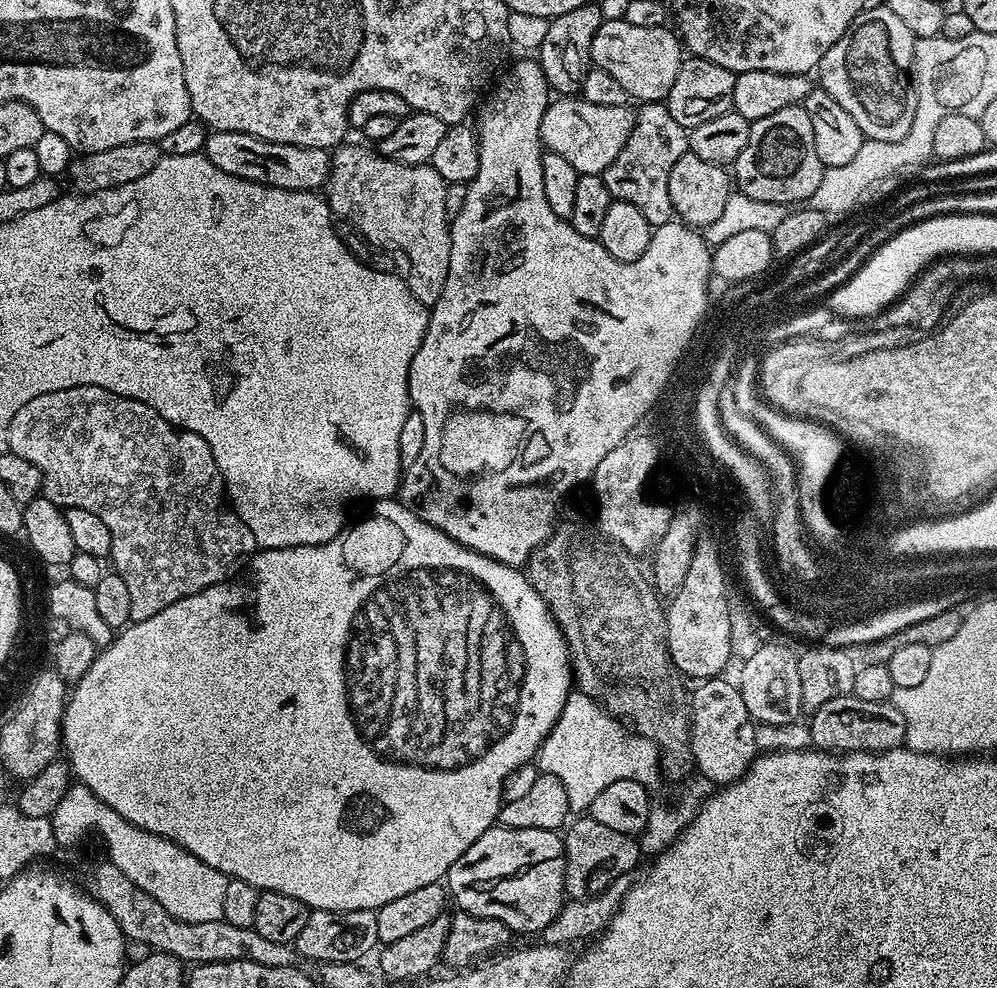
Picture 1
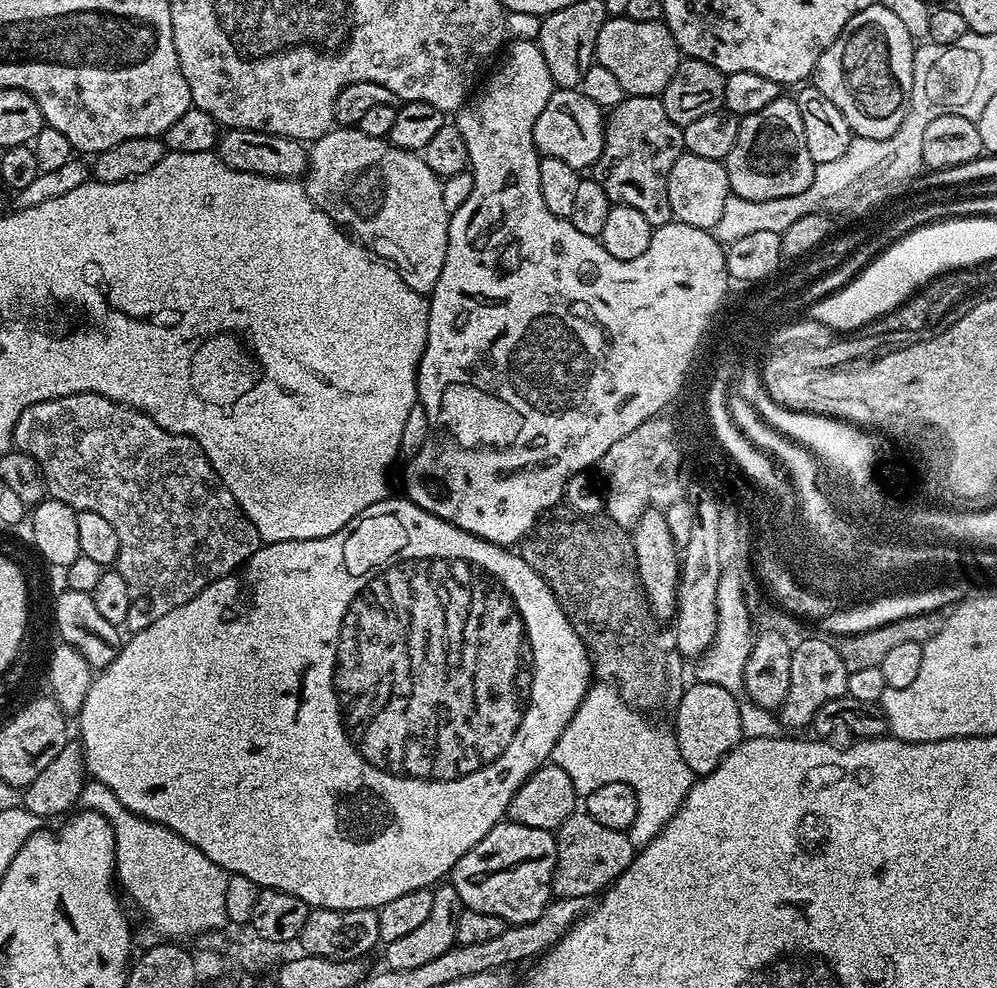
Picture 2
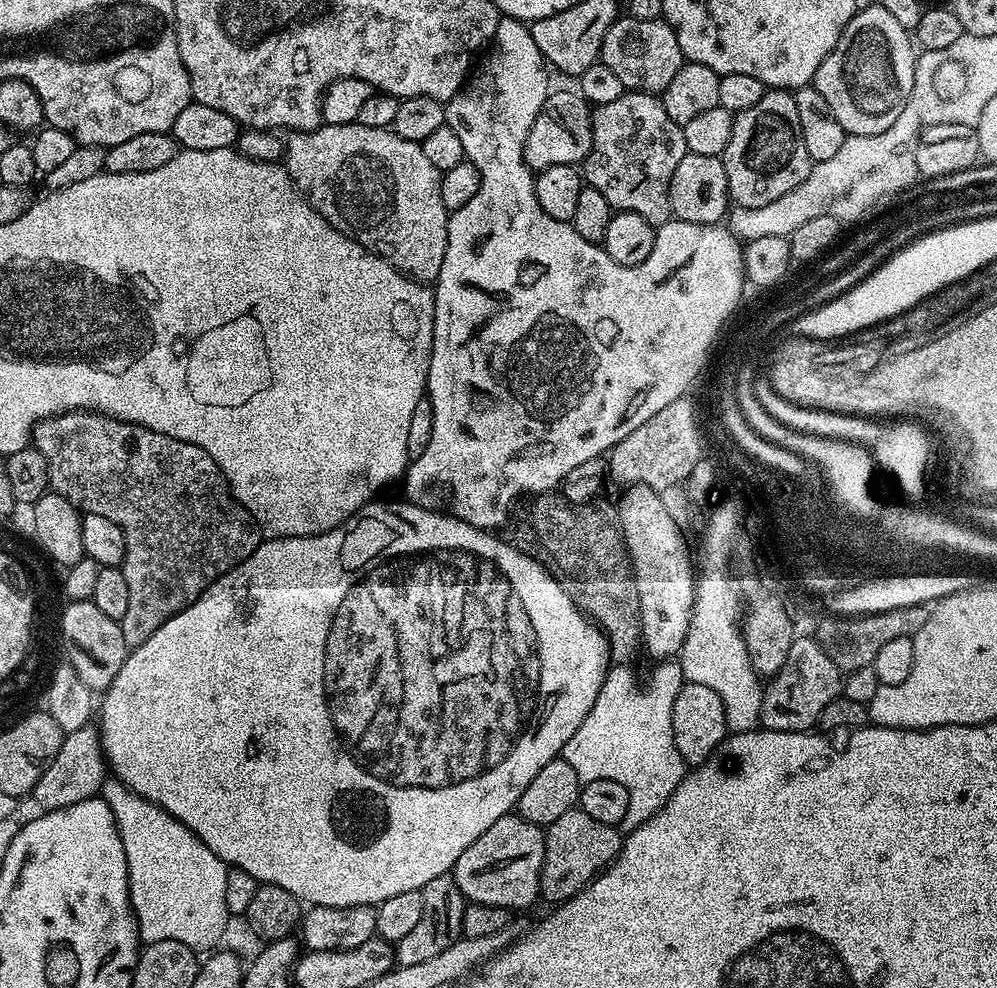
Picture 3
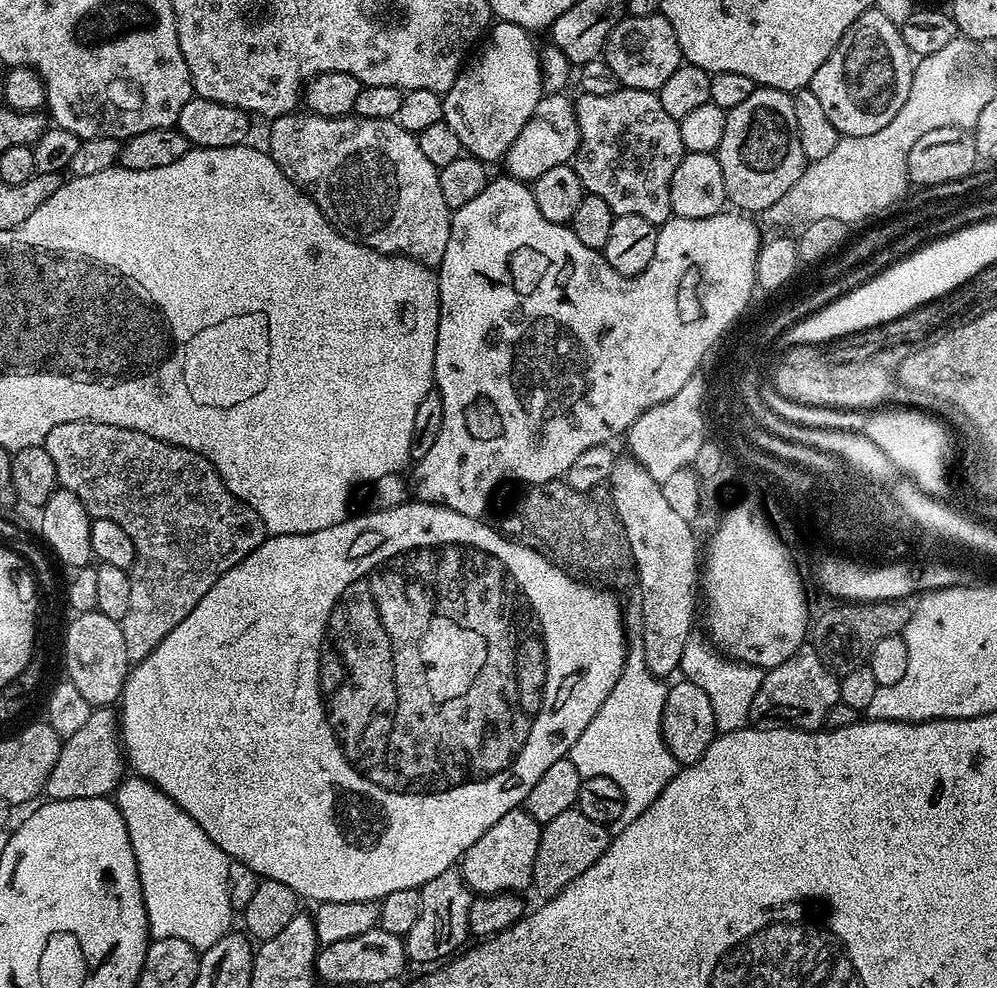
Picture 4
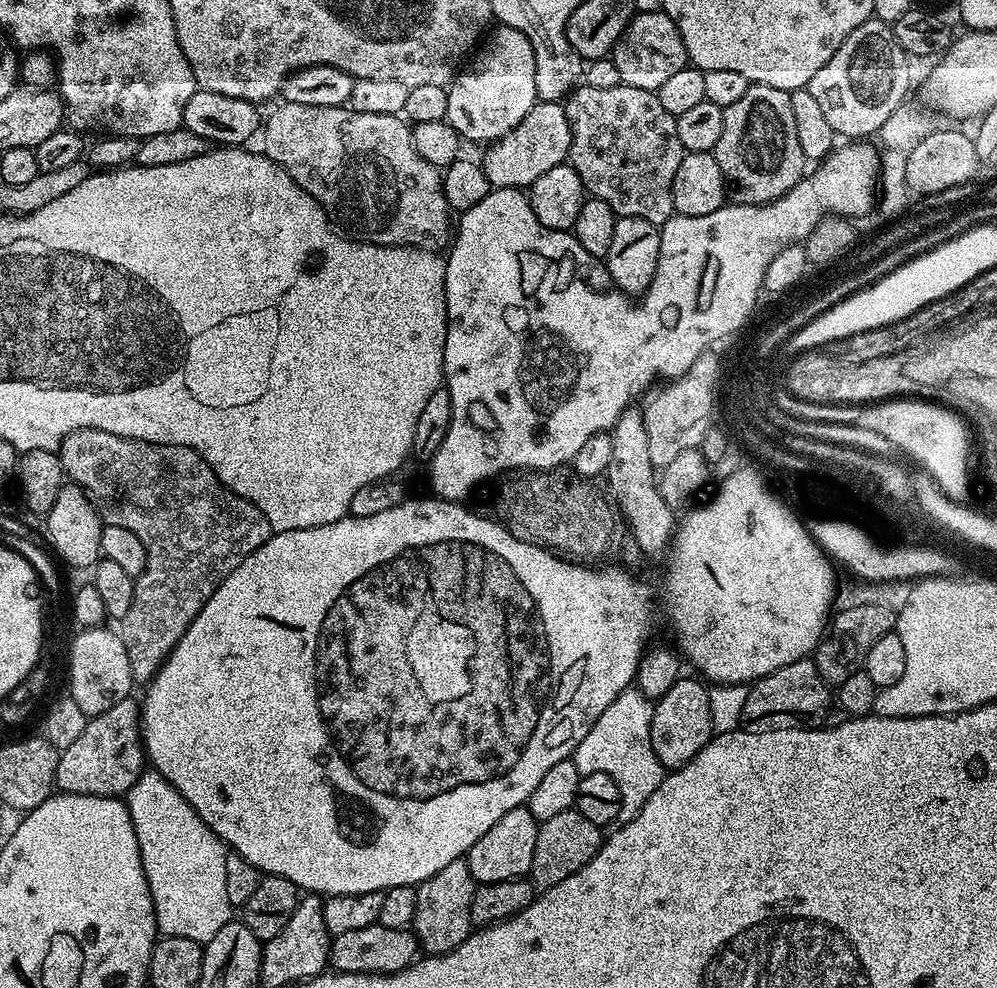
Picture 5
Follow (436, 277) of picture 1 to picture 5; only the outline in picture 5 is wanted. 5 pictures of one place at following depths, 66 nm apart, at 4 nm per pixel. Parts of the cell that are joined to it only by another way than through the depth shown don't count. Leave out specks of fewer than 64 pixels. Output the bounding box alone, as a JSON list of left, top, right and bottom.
[262,102,450,250]

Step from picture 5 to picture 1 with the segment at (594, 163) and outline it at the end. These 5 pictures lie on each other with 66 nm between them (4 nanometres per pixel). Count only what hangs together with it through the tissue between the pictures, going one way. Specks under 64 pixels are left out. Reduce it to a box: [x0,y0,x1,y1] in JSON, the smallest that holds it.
[602,102,690,229]

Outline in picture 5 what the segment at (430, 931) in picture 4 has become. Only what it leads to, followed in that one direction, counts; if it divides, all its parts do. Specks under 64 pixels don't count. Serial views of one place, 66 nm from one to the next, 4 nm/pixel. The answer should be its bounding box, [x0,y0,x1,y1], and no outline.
[411,858,476,956]

